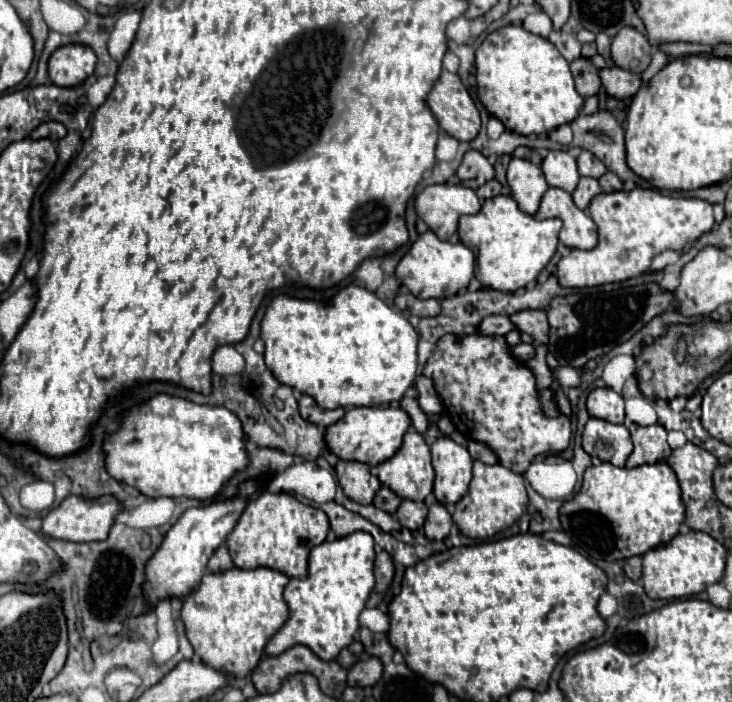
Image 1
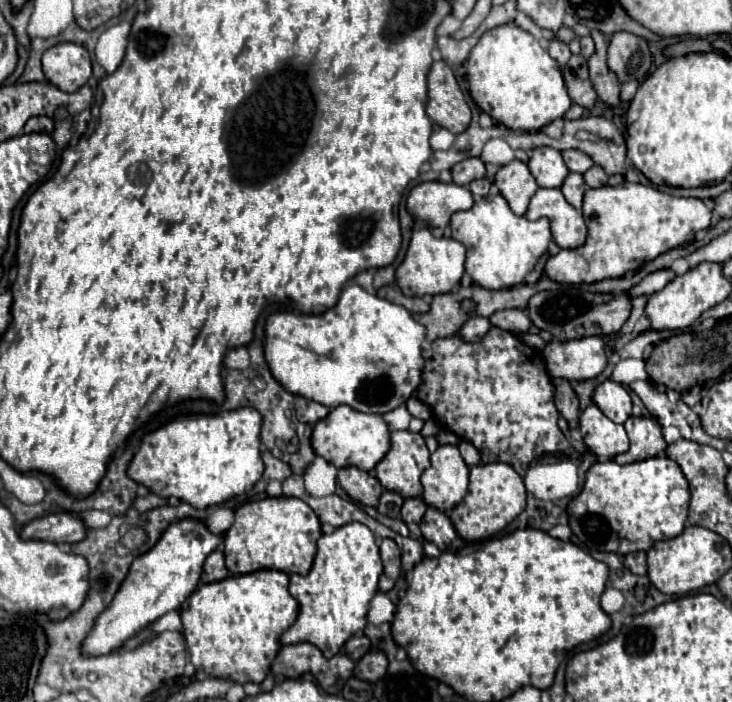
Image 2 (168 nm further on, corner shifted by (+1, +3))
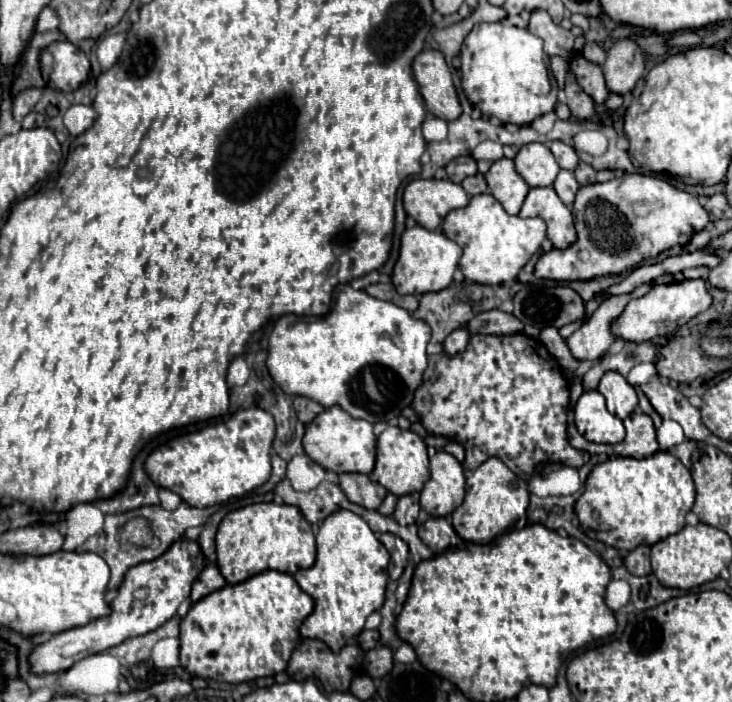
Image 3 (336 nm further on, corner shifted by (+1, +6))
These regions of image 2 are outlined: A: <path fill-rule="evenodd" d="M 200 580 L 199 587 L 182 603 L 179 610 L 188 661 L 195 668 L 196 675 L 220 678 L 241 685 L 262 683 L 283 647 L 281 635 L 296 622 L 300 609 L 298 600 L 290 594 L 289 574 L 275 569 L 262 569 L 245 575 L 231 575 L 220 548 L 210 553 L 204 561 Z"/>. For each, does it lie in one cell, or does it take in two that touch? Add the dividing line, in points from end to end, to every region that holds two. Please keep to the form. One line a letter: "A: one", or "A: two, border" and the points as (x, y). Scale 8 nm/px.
A: two, border (231, 575), (221, 580), (200, 583)

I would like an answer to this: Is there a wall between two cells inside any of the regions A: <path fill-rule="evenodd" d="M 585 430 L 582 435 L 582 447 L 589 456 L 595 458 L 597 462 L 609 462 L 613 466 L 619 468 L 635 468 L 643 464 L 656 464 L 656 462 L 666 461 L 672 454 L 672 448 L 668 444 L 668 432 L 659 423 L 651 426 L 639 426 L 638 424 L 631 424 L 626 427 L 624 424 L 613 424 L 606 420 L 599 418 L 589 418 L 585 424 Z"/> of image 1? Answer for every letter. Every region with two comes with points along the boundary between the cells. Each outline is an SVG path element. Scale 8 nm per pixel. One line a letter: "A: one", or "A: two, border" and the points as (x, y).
A: two, border (628, 427), (633, 448), (624, 463), (625, 466)

